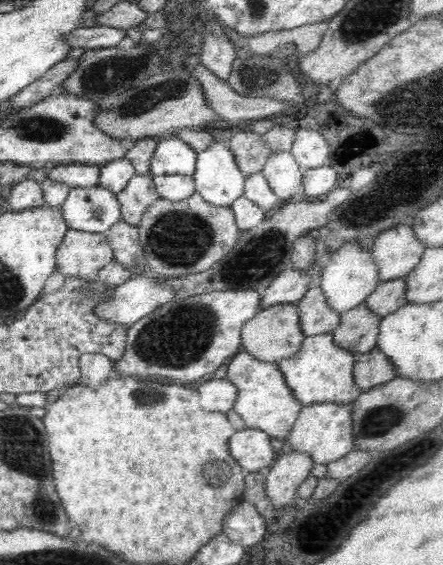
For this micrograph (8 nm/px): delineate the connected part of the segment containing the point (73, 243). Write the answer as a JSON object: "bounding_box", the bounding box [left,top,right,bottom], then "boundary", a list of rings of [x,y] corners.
{"bounding_box":[56,228,114,278],"boundary":[[[68,228],[56,253],[57,271],[64,275],[90,278],[113,261],[114,251],[104,233],[90,233]]]}

